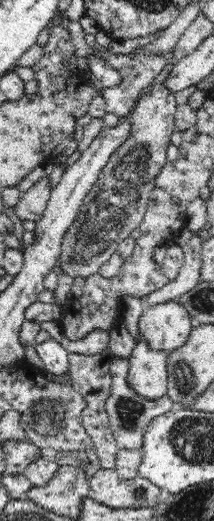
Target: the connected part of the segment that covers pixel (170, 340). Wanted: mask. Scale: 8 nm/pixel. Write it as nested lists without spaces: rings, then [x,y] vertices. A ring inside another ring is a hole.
[[[177,300],[145,306],[140,316],[141,339],[154,350],[174,351],[183,345],[191,332],[193,321],[187,309]]]

